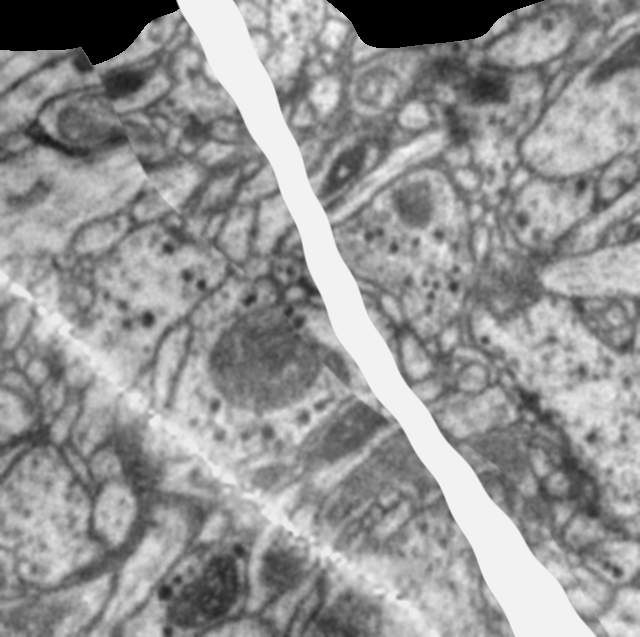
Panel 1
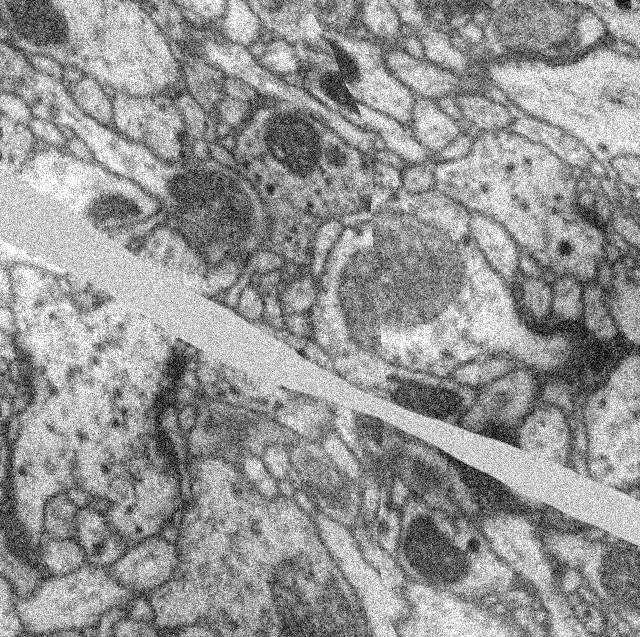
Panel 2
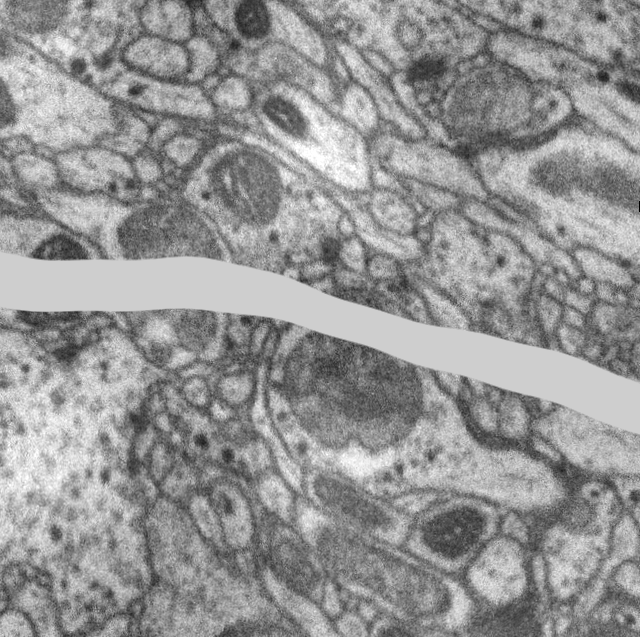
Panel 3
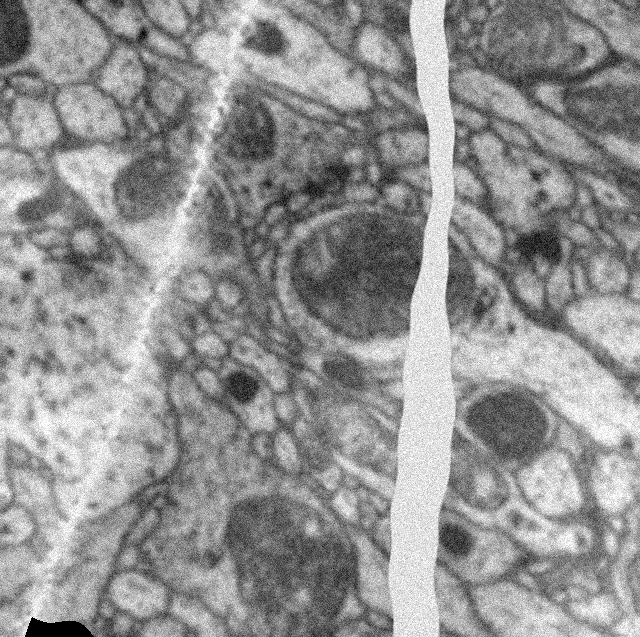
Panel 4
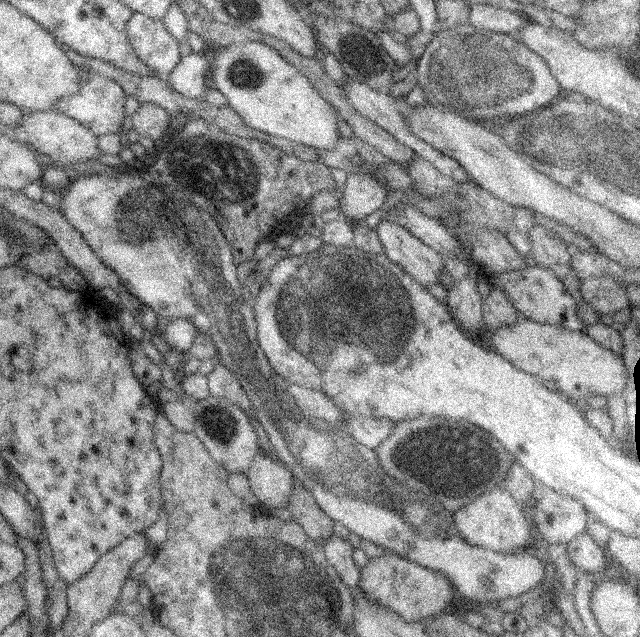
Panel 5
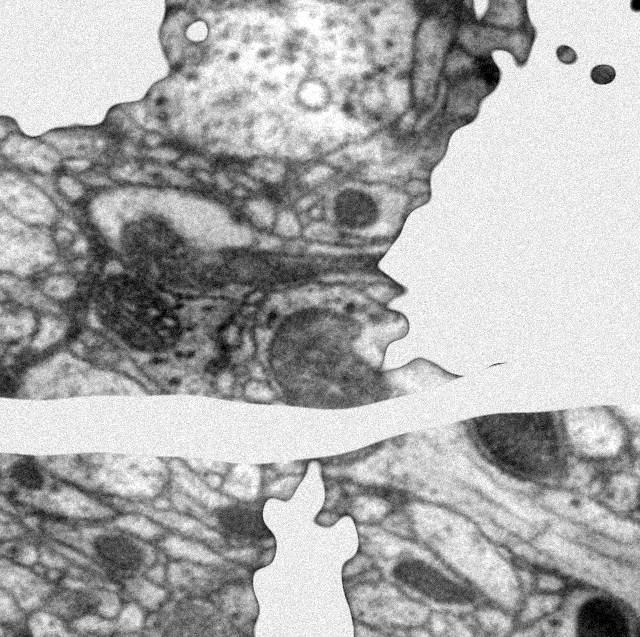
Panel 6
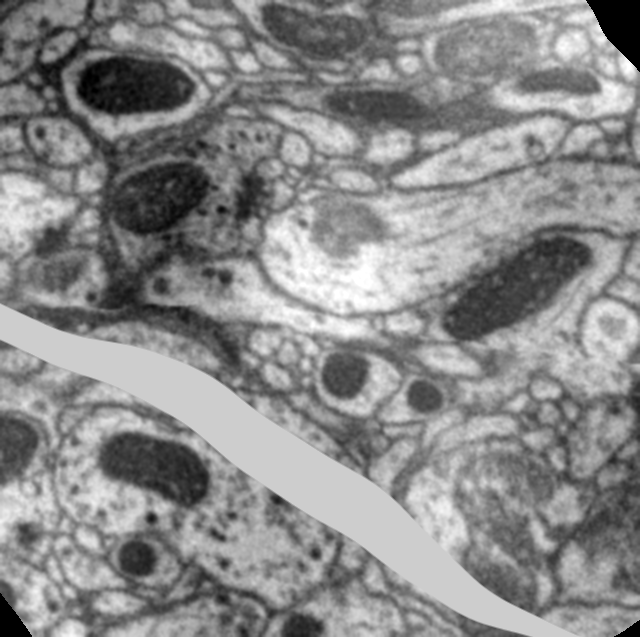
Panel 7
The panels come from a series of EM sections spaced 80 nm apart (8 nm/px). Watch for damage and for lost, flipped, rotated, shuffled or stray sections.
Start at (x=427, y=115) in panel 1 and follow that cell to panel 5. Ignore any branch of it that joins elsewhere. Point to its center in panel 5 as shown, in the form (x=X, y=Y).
(x=190, y=79)

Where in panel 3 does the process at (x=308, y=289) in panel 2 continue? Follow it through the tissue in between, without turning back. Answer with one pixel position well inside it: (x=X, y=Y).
(x=235, y=389)

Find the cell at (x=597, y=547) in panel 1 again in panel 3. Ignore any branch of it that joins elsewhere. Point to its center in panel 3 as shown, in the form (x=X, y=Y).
(x=33, y=598)

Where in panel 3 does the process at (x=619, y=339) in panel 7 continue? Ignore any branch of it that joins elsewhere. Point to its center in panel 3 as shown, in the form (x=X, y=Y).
(x=498, y=573)

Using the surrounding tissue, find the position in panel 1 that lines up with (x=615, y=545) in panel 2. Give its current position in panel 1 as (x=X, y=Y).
(x=25, y=608)

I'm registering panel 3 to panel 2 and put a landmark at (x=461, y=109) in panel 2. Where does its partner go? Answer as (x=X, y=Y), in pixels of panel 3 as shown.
(x=427, y=193)

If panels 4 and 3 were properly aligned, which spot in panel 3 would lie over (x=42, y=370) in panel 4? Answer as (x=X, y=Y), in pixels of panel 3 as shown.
(x=32, y=461)

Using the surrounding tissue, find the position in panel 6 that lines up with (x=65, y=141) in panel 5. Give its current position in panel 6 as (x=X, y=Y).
(x=39, y=213)

